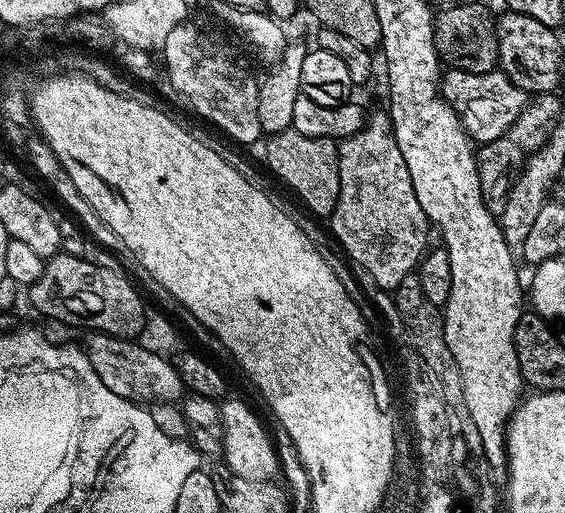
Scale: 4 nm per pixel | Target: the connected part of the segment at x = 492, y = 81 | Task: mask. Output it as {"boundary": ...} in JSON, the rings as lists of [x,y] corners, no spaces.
{"boundary":[[[451,68],[443,76],[440,88],[467,133],[479,146],[500,139],[509,132],[528,104],[528,94],[516,87],[516,83],[512,83],[512,79],[508,79],[501,71],[472,73],[465,69]]]}

